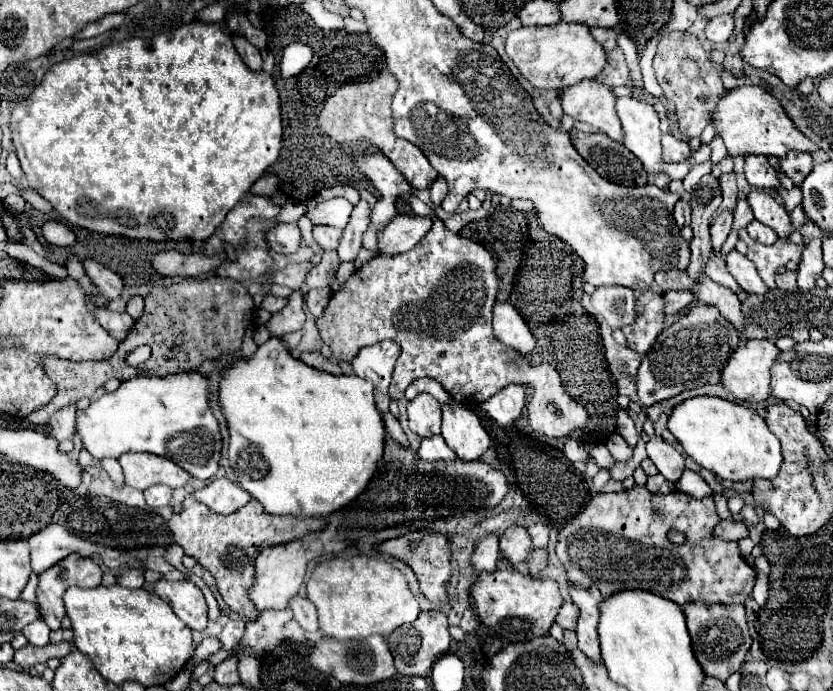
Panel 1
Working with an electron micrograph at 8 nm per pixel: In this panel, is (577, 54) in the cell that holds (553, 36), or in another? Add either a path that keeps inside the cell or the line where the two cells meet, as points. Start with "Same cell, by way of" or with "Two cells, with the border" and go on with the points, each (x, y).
Same cell, by way of (566, 46)

